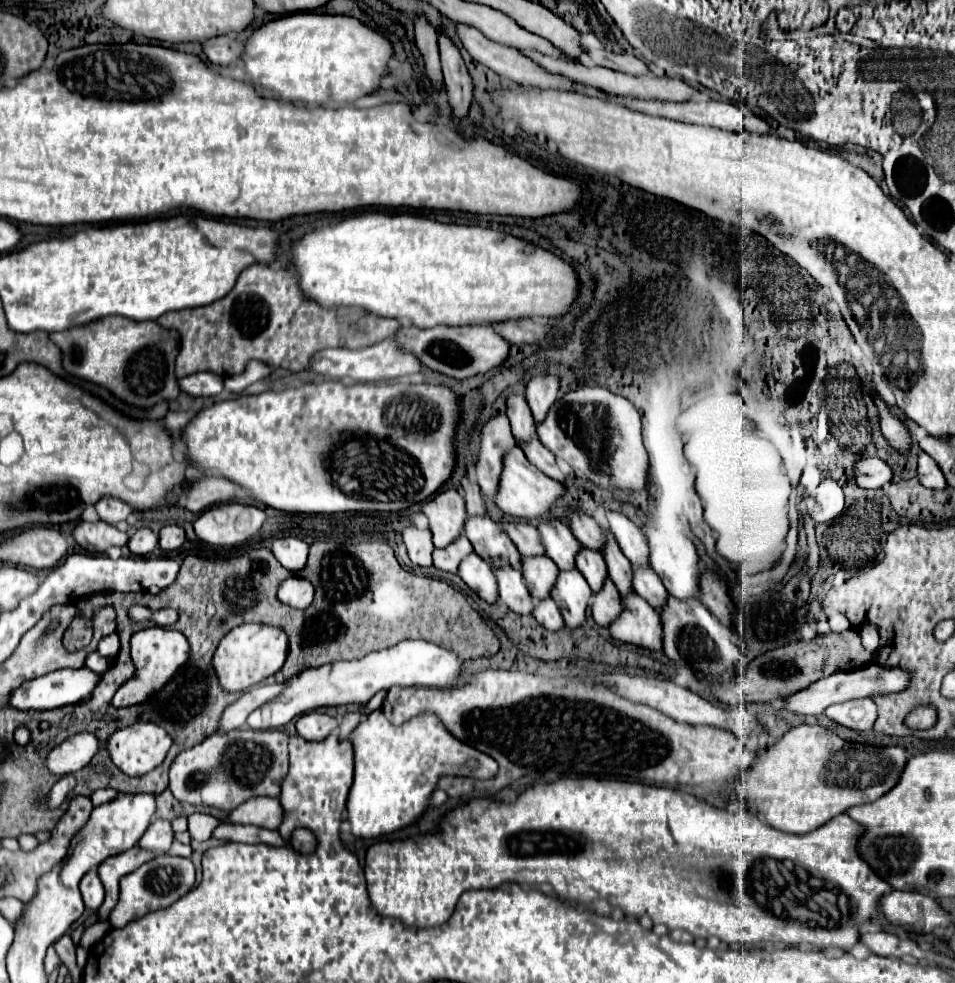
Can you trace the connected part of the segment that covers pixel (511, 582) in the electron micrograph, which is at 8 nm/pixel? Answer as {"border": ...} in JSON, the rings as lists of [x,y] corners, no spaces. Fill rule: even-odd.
{"border":[[[494,570],[500,588],[500,602],[504,602],[512,612],[526,616],[534,610],[534,600],[526,592],[524,576],[520,570]]]}

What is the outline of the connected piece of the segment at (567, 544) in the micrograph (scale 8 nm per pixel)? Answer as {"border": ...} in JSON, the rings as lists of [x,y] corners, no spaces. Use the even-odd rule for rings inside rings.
{"border":[[[548,520],[544,524],[538,524],[538,530],[542,534],[546,556],[552,558],[560,570],[574,570],[576,556],[582,546],[570,528],[558,520]]]}

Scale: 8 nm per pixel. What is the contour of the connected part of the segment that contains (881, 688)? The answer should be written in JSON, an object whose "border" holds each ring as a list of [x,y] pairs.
{"border":[[[868,664],[862,666],[860,670],[852,670],[852,672],[838,672],[832,674],[828,678],[820,678],[818,682],[814,682],[810,688],[796,692],[792,698],[782,700],[782,708],[796,712],[796,714],[810,714],[810,716],[818,716],[822,714],[828,706],[838,704],[838,702],[846,702],[846,700],[854,700],[854,698],[870,698],[870,696],[882,696],[882,694],[900,694],[904,690],[910,688],[912,682],[912,674],[910,670],[902,670],[898,666],[888,668],[882,664]]]}

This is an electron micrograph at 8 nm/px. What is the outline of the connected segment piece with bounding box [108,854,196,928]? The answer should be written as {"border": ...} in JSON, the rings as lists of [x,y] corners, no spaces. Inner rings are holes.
{"border":[[[168,854],[156,856],[152,862],[146,862],[144,866],[140,866],[132,874],[126,874],[120,880],[120,900],[110,912],[108,922],[112,928],[124,928],[128,922],[138,920],[146,916],[148,912],[168,908],[176,900],[180,900],[184,894],[188,894],[194,882],[196,882],[196,874],[194,874],[194,864],[190,858],[168,856]]]}

